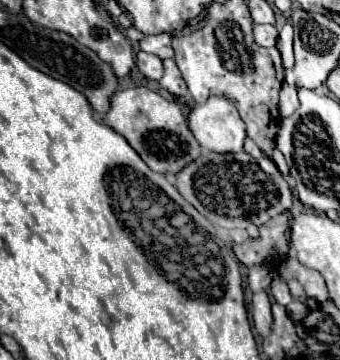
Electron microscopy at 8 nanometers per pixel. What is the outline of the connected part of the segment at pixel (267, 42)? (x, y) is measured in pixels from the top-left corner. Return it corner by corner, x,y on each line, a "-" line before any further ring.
254,25
254,39
262,47
274,47
278,39
278,31
274,25

